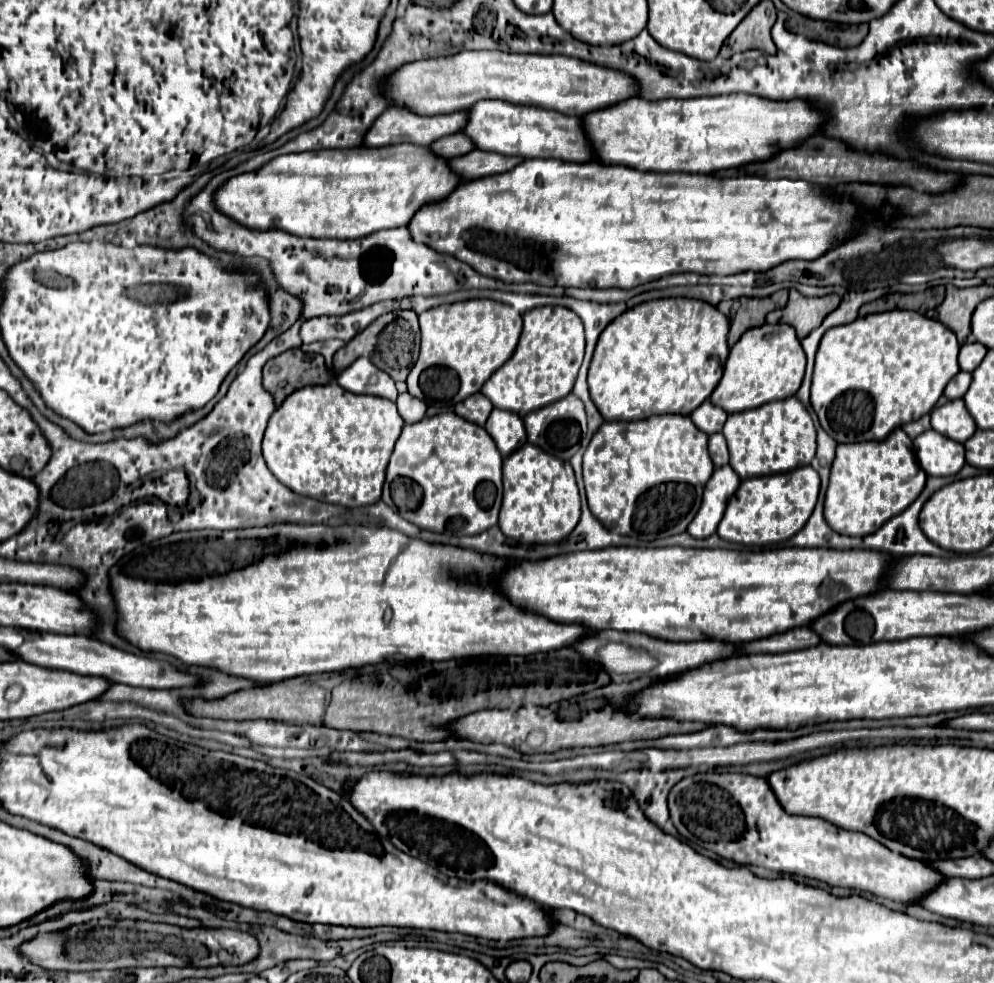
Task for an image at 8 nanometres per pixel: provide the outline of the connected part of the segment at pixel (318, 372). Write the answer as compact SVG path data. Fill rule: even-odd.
M288 349L264 365L264 389L276 399L276 405L306 385L330 383L332 375L322 355L310 355L300 349Z

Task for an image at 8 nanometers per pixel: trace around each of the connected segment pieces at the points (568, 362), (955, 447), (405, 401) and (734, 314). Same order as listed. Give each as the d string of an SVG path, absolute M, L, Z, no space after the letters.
M536 307L522 317L524 331L514 355L484 383L482 393L494 407L526 417L530 411L546 407L572 391L584 357L584 327L568 307Z
M930 429L914 439L916 459L934 477L956 475L964 467L964 445Z
M400 393L396 405L398 405L398 413L404 417L406 423L416 423L426 413L426 403L416 399L416 397L412 397L410 393Z
M742 297L738 301L728 303L728 317L730 317L730 335L728 335L728 347L732 347L744 331L750 327L758 327L764 323L764 317L776 309L776 303L766 299L748 299Z

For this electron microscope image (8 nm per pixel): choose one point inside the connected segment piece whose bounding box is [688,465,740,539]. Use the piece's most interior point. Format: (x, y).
(723, 483)

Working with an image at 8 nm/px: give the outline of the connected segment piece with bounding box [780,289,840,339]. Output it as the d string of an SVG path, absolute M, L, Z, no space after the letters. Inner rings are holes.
M790 289L790 299L788 305L782 309L780 321L792 325L796 329L796 335L804 339L838 305L840 305L840 297L834 293L826 297L804 297L796 289Z

